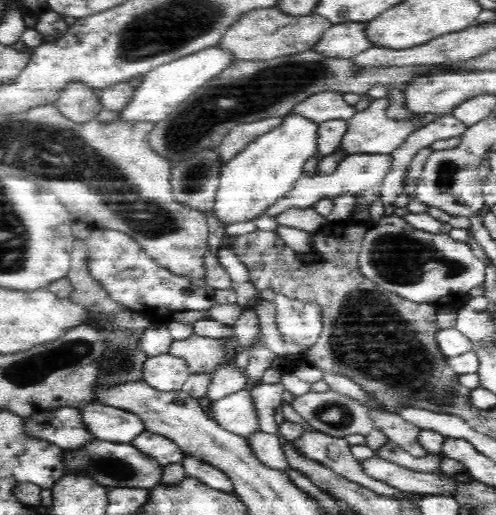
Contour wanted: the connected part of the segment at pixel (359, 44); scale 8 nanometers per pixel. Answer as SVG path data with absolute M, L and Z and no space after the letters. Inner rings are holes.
M364 22L333 24L315 45L313 51L332 58L351 58L375 47L367 42L365 29Z

